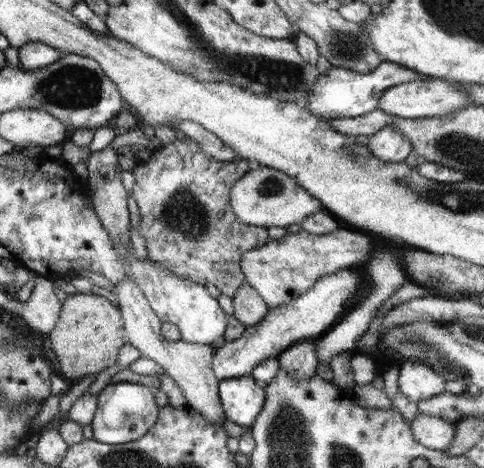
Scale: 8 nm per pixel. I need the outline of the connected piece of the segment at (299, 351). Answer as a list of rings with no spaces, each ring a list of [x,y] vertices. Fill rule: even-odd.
[[[305,338],[291,344],[277,357],[281,368],[287,370],[298,380],[311,377],[315,374],[317,365],[320,363],[316,354],[317,339]]]

